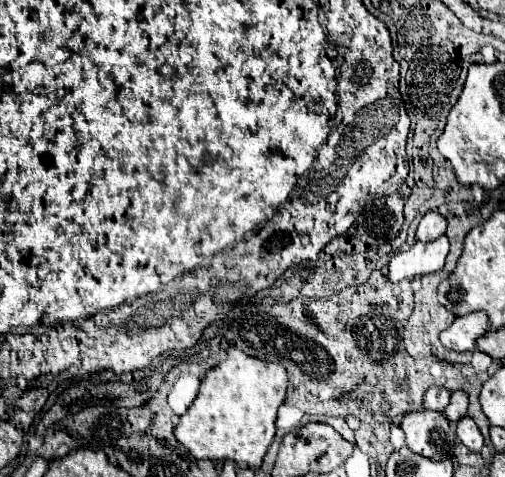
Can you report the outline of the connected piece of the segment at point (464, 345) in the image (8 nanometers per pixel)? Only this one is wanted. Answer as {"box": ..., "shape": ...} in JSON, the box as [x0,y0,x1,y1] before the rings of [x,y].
{"box":[440,311,488,351],"shape":[[[478,311],[464,317],[456,317],[454,323],[440,333],[444,347],[452,351],[472,351],[476,349],[476,339],[488,331],[488,315]]]}

